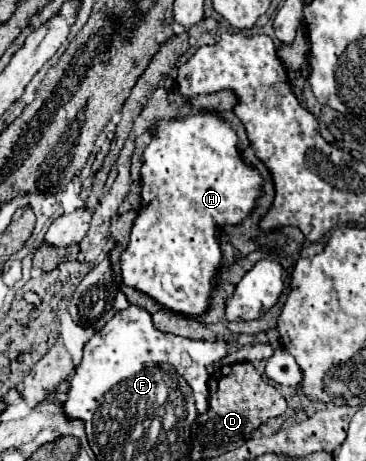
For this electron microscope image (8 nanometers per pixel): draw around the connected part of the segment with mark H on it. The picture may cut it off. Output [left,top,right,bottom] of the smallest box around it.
[121,110,265,318]

